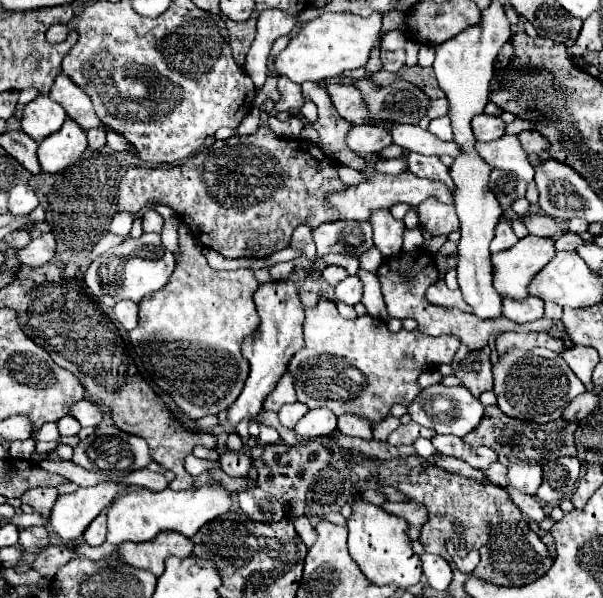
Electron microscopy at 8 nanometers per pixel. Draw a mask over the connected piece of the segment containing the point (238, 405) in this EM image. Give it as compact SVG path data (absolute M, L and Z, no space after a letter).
M267 282L261 284L253 296L257 304L257 312L261 316L261 324L255 330L253 336L245 338L245 344L241 346L243 356L249 360L249 376L245 380L245 386L239 394L239 398L229 406L227 420L235 428L241 420L257 416L263 408L263 400L267 394L273 392L279 378L285 374L291 354L295 354L303 346L303 308L299 302L299 288L295 282Z

